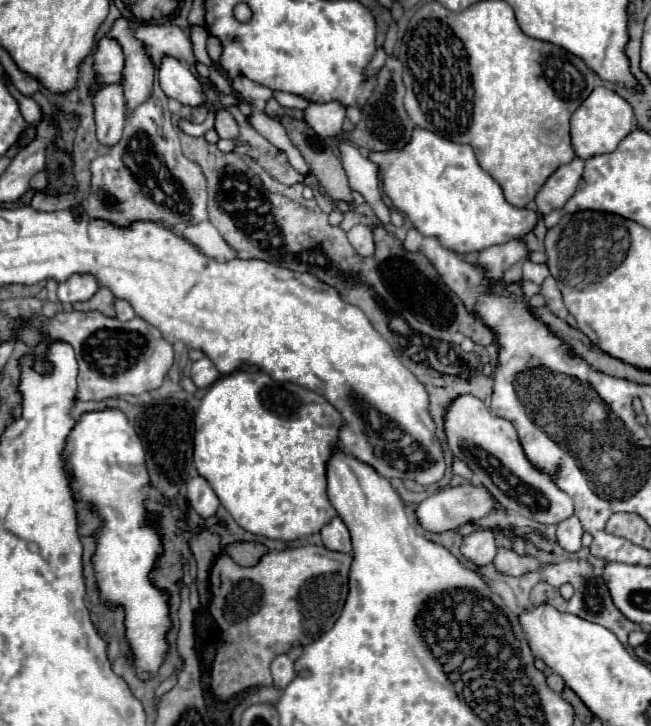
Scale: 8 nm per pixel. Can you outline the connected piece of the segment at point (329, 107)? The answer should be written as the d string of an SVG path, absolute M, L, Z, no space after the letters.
M308 103L302 113L304 121L310 125L310 129L314 129L314 133L326 133L328 137L340 133L346 119L346 107L340 103Z

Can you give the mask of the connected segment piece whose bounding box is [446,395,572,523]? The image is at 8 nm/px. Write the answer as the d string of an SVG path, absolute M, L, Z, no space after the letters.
M472 395L454 399L446 413L446 433L454 457L472 469L476 483L484 485L504 509L538 523L560 523L572 515L572 499L556 487L550 473L536 469L526 459L514 425L506 419L496 419L480 399Z

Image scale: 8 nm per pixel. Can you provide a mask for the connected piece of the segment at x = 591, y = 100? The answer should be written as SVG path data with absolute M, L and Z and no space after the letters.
M594 87L594 91L582 101L582 105L570 117L570 135L574 153L580 159L590 159L594 155L610 153L618 147L618 143L632 131L632 107L626 99L622 99L616 91L608 87Z

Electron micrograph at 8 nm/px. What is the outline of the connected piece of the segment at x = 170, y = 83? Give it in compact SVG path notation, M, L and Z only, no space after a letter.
M162 57L158 67L158 81L162 91L182 105L200 105L204 101L200 81L184 63L174 57Z

